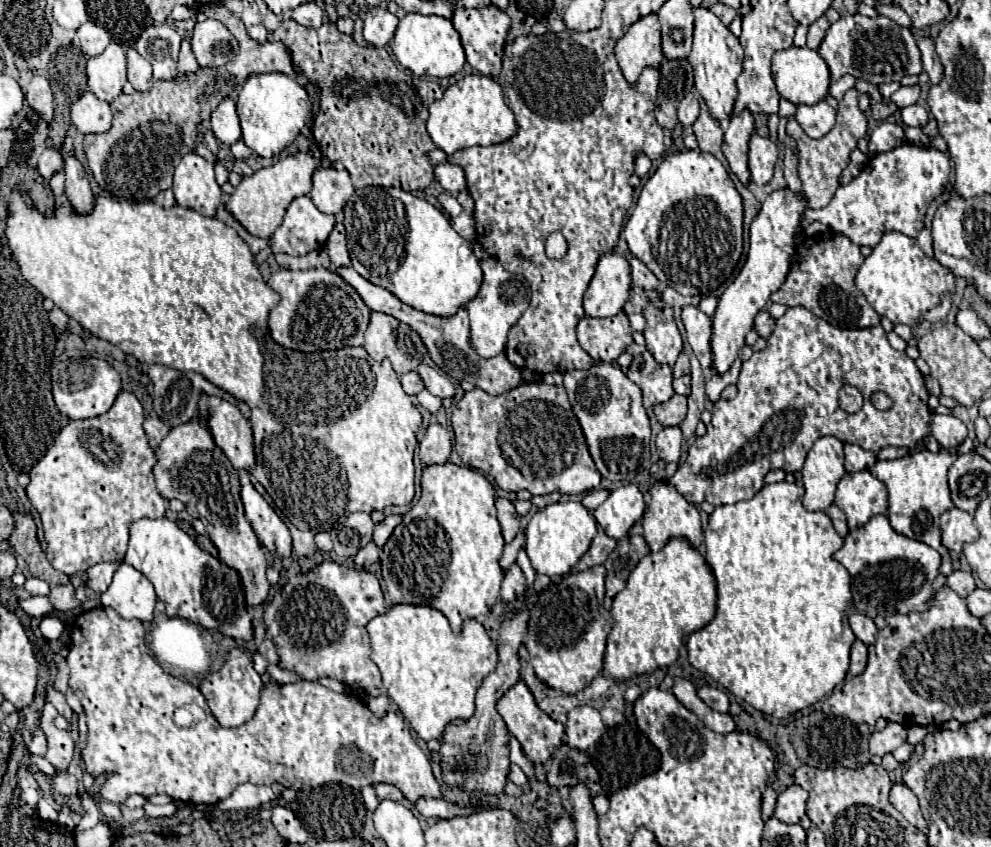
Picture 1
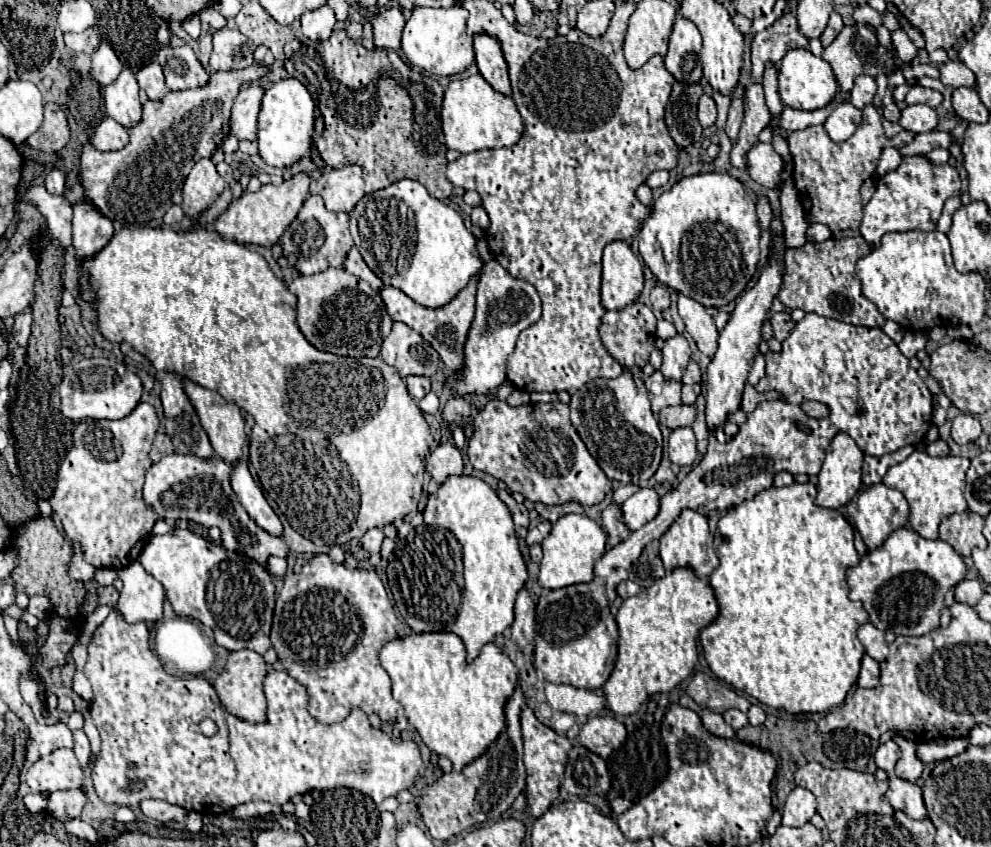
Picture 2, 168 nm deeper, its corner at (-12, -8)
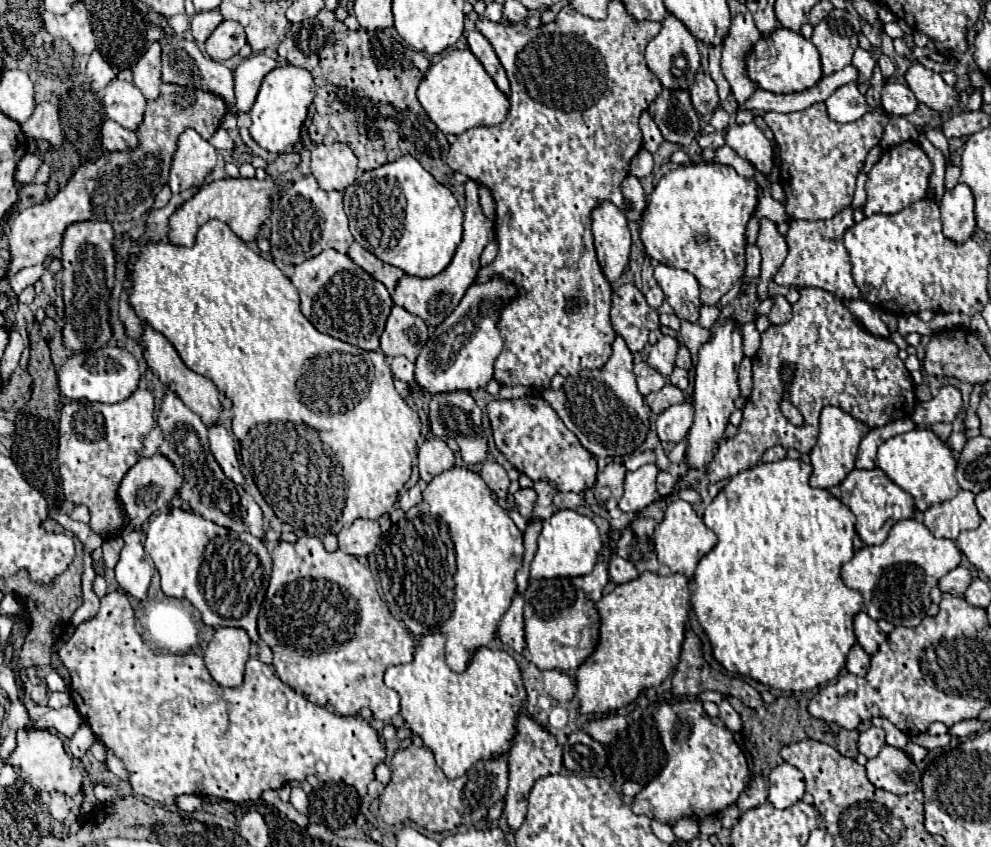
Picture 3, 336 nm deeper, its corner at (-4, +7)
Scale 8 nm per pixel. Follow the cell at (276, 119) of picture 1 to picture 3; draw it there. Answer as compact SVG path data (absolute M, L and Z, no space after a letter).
M282 64L272 72L268 72L262 80L258 98L250 110L250 118L252 118L250 136L254 138L254 142L260 148L274 154L282 154L290 150L300 138L300 128L306 120L312 98L314 98L314 82L308 70L292 64Z

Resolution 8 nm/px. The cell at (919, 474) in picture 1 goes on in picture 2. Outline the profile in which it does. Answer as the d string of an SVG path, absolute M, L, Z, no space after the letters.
M914 451L908 459L888 469L882 483L888 487L898 489L904 493L910 505L910 525L916 533L926 539L938 539L938 525L952 513L968 511L964 499L964 485L966 485L966 469L970 459L964 457L930 457L924 451Z

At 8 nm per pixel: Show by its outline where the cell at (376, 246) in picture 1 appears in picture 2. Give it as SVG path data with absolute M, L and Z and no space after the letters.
M400 179L384 189L378 189L374 193L364 195L358 205L350 213L350 231L354 237L354 243L364 257L366 265L386 283L408 297L412 297L416 303L424 307L442 307L456 295L456 291L464 289L468 279L476 273L480 273L482 265L480 255L476 251L476 237L466 229L462 215L448 207L446 203L432 197L426 187L414 179Z

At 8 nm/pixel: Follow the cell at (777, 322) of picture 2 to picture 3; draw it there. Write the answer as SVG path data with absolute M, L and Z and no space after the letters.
M774 296L772 298L772 310L768 314L770 324L786 324L792 318L792 306L784 296Z

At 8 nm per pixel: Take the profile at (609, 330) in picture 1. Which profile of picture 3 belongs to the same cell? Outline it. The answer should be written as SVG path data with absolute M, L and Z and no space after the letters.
M622 284L612 292L612 328L624 338L630 352L640 352L648 342L650 330L660 326L658 312L648 306L644 294L634 284Z

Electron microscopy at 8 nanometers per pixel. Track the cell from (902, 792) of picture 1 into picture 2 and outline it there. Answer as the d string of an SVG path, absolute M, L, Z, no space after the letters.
M890 775L886 799L892 807L904 811L912 819L924 819L926 817L926 807L922 801L922 789L916 783L910 783L910 781L904 781L896 775Z

